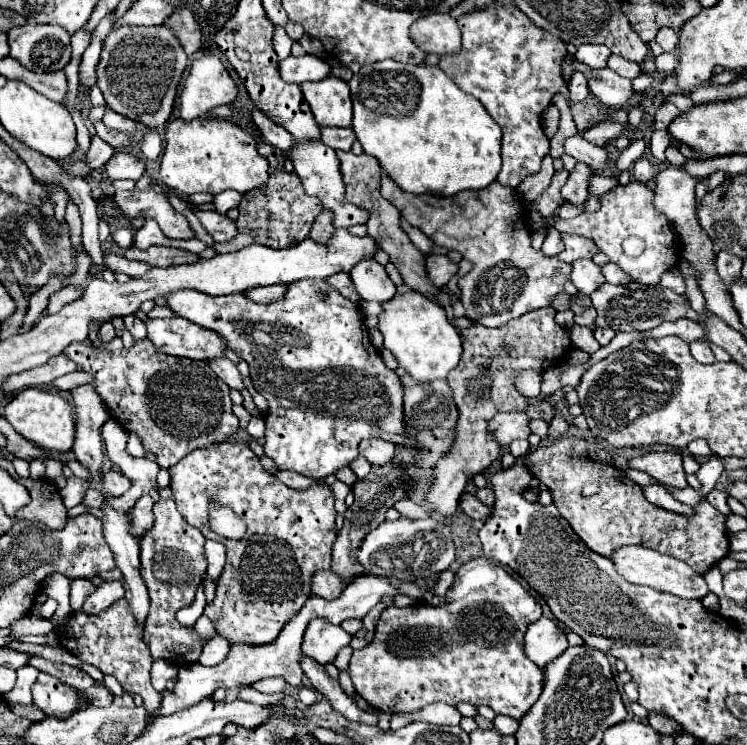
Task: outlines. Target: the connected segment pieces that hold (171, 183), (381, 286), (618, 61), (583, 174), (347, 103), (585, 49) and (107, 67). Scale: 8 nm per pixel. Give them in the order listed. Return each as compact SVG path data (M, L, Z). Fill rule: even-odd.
M179 118L167 124L161 180L169 190L179 192L181 196L191 196L197 192L219 194L225 190L247 194L259 186L265 186L269 180L269 162L259 156L253 136L237 124L217 118L197 118L187 124Z
M371 260L371 264L367 266L355 266L349 272L353 286L357 290L357 294L363 300L373 300L373 302L387 302L389 298L395 296L395 284L391 282L391 278L387 276L385 268L381 264L377 264L375 260Z
M615 54L609 58L609 68L615 70L617 74L625 76L625 78L631 78L631 80L641 74L641 68L639 68L637 62L629 62L627 58L621 58L621 56L615 56Z
M577 164L575 170L569 174L567 178L567 184L561 188L561 194L567 202L573 202L573 204L583 204L589 196L589 180L593 176L593 170L585 164Z
M327 76L321 82L303 82L301 90L321 128L351 126L353 114L351 114L351 98L349 98L347 82L335 76Z
M583 44L577 50L575 60L577 62L583 62L583 64L587 64L591 68L605 68L609 56L611 56L611 52L605 46L599 46L599 44Z
M119 28L109 32L103 40L103 52L97 64L97 86L101 88L107 106L117 114L145 124L147 128L163 128L171 116L177 84L185 66L187 54L183 52L179 40L173 36L169 28ZM147 92L151 94L143 98Z

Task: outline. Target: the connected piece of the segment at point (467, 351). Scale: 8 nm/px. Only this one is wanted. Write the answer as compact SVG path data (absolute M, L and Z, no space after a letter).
M551 306L523 314L521 318L509 320L507 324L503 324L499 328L487 328L487 326L479 326L479 322L473 322L469 328L461 330L461 338L463 338L461 362L459 362L457 370L453 370L447 378L447 382L453 390L453 400L455 400L457 410L459 410L459 418L457 418L457 426L455 426L455 440L453 440L453 446L431 468L433 484L431 484L429 492L425 494L427 508L431 512L435 512L441 520L453 518L457 514L459 496L465 492L467 482L477 472L483 472L491 462L495 462L499 458L501 446L497 446L495 438L489 434L489 420L497 412L527 412L529 410L529 404L527 404L529 398L519 394L517 386L515 386L517 384L515 378L519 376L519 372L521 370L537 370L539 374L543 374L547 368L561 362L567 356L567 352L571 350L569 332L555 322L555 310Z

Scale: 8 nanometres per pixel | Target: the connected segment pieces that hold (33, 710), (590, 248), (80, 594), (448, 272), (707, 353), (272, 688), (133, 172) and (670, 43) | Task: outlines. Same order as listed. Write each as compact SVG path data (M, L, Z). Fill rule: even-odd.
M11 704L11 708L13 708L13 712L15 712L15 714L21 714L23 718L29 718L31 722L39 722L39 720L43 720L43 718L47 717L34 704L29 705Z
M561 234L561 240L565 244L565 250L559 254L559 258L567 264L581 258L593 258L593 254L597 252L597 246L591 238L577 236L577 234Z
M71 580L71 610L77 612L83 606L83 600L93 594L97 586L91 580ZM75 606L75 608L73 608Z
M431 254L427 258L425 266L427 266L427 276L431 278L433 286L437 286L437 288L445 288L449 278L455 276L459 270L459 266L455 262L451 262L447 256L439 256L439 254Z
M697 340L697 342L691 342L689 346L691 346L691 354L693 354L693 358L697 362L701 362L701 364L713 364L715 362L715 356L713 356L713 352L711 352L707 342Z
M267 678L252 684L252 687L261 693L273 694L284 690L286 681L283 678Z
M125 152L115 154L107 164L105 164L105 176L113 182L113 180L121 180L121 178L131 178L131 180L139 180L145 172L145 164Z
M663 28L657 32L657 44L665 50L665 52L673 52L677 46L677 32L673 28Z

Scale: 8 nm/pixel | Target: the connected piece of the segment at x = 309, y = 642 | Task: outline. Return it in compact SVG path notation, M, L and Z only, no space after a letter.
M313 618L305 630L303 636L303 654L311 656L319 664L333 662L337 652L353 640L351 634L347 634L341 626L333 626L331 622L325 622L325 618Z

